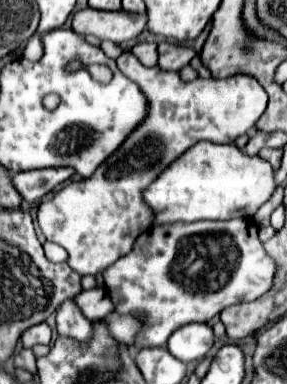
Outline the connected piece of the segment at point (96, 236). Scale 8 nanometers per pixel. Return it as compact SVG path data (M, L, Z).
M129 50L117 58L119 70L139 84L141 92L147 98L147 116L143 122L125 138L125 142L93 172L93 176L77 180L67 184L63 190L59 190L51 200L43 200L37 210L37 224L45 240L55 242L63 246L69 252L69 266L81 274L81 276L95 276L101 274L105 268L109 268L117 258L131 252L133 242L139 234L149 230L155 220L155 212L151 206L143 200L143 192L147 186L157 180L157 176L183 152L187 152L193 144L201 140L229 144L235 142L237 136L247 134L251 128L255 128L255 122L261 118L261 114L267 108L267 92L261 88L261 84L245 74L237 74L231 78L195 78L191 82L183 82L177 72L165 72L157 66L147 68L143 66Z

